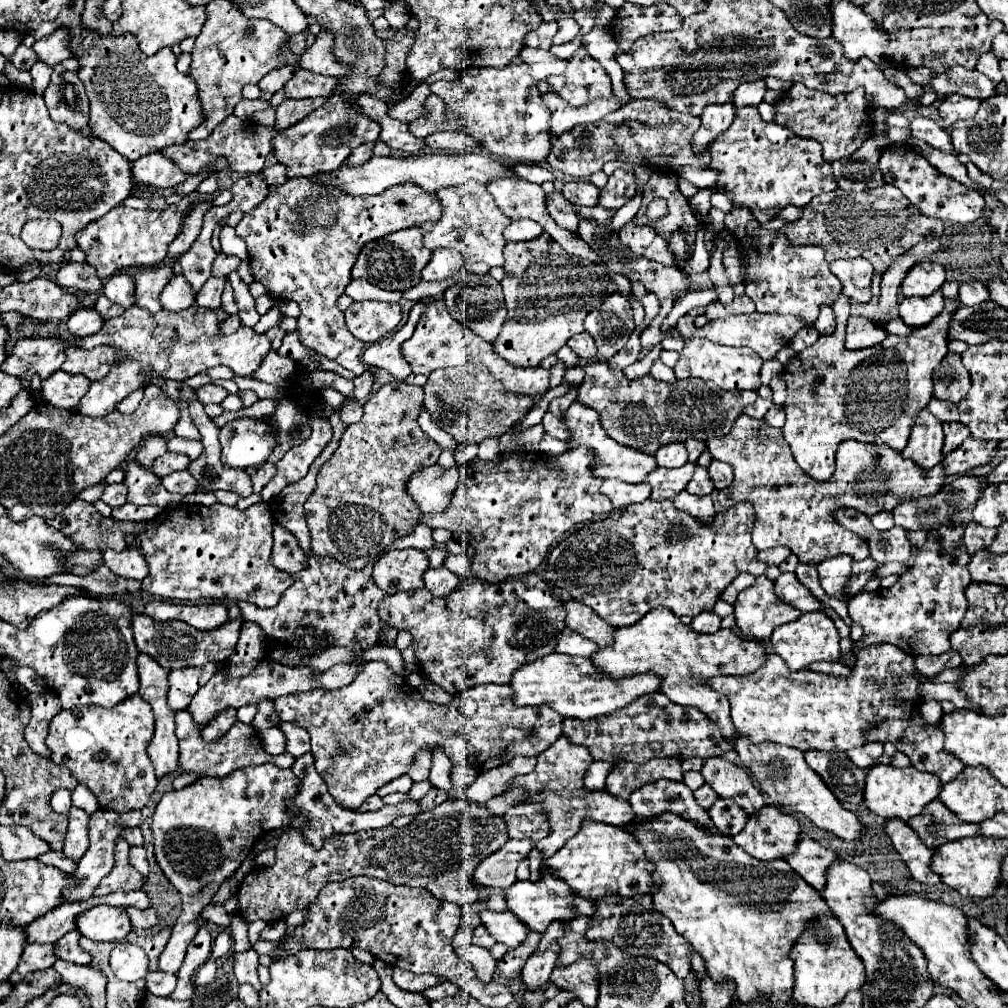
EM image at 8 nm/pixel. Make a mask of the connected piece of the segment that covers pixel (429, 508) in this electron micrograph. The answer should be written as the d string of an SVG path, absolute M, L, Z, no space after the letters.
M436 464L424 468L412 476L408 482L408 494L416 500L420 510L426 512L442 512L450 506L450 496L454 486L460 482L460 472L456 466L442 472Z

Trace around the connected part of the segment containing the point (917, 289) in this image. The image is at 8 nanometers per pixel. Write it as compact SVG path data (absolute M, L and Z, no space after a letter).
M932 260L918 262L906 274L906 278L902 282L902 294L906 298L910 298L910 296L926 298L926 296L932 296L936 290L940 290L944 280L946 280L946 272L938 262L932 262Z

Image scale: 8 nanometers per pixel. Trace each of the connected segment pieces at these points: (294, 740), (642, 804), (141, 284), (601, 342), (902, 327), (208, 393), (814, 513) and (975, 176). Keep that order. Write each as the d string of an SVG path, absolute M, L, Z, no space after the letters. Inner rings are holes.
M286 722L286 724L280 724L280 730L286 734L286 738L288 738L288 752L294 758L298 758L298 756L302 756L304 752L310 750L310 736L308 736L308 732L302 726Z
M658 780L654 784L646 784L646 788L640 788L630 796L630 804L636 816L654 818L664 812L670 812L676 816L684 816L684 820L690 820L700 828L720 834L718 828L714 828L714 822L710 820L708 812L698 808L690 788L684 782L674 784L670 780Z
M162 264L158 268L144 268L134 274L136 280L136 306L150 310L152 314L162 310L158 300L162 288L172 280L174 270L170 264Z
M612 294L604 300L600 310L592 310L584 320L586 332L594 338L598 348L596 360L608 360L620 352L634 332L632 308L622 294Z
M892 318L892 320L888 320L888 322L886 322L886 328L884 328L884 330L886 330L888 334L906 334L906 332L910 334L910 330L912 330L912 328L908 328L902 320Z
M206 384L206 386L200 386L200 388L196 390L196 396L198 396L198 400L200 400L202 404L210 404L210 402L220 404L220 402L228 396L228 392L226 392L224 388L216 386L216 384Z
M742 414L728 436L706 442L714 460L728 462L734 470L734 480L726 490L718 492L722 508L738 502L750 502L756 511L752 542L758 550L772 546L790 548L802 564L820 564L838 554L848 554L852 560L868 558L868 544L854 532L846 532L836 520L834 510L854 506L856 510L874 516L882 510L894 510L906 500L920 496L934 496L946 480L942 464L930 470L918 468L912 460L902 458L900 452L886 448L886 444L862 444L844 440L836 452L836 470L830 480L818 482L800 470L782 430ZM862 474L862 494L858 494ZM782 524L782 526L780 526Z
M968 162L966 164L966 168L968 168L968 176L974 180L974 182L978 182L978 184L982 184L982 186L986 186L986 188L990 188L990 184L992 184L992 180L984 174L984 172L980 172L972 162Z

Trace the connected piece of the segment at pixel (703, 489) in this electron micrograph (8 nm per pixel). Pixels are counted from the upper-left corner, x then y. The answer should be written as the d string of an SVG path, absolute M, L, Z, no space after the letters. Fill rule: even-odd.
M696 466L694 476L692 476L692 480L688 482L686 490L688 490L690 494L698 494L698 496L710 494L710 492L714 490L714 484L712 484L712 480L710 480L710 476L708 476L708 470Z

